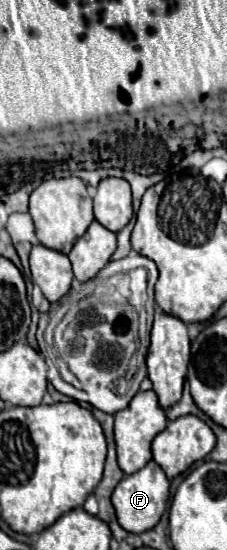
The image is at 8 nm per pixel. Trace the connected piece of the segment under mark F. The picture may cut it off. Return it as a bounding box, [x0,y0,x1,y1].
[112,461,170,533]

